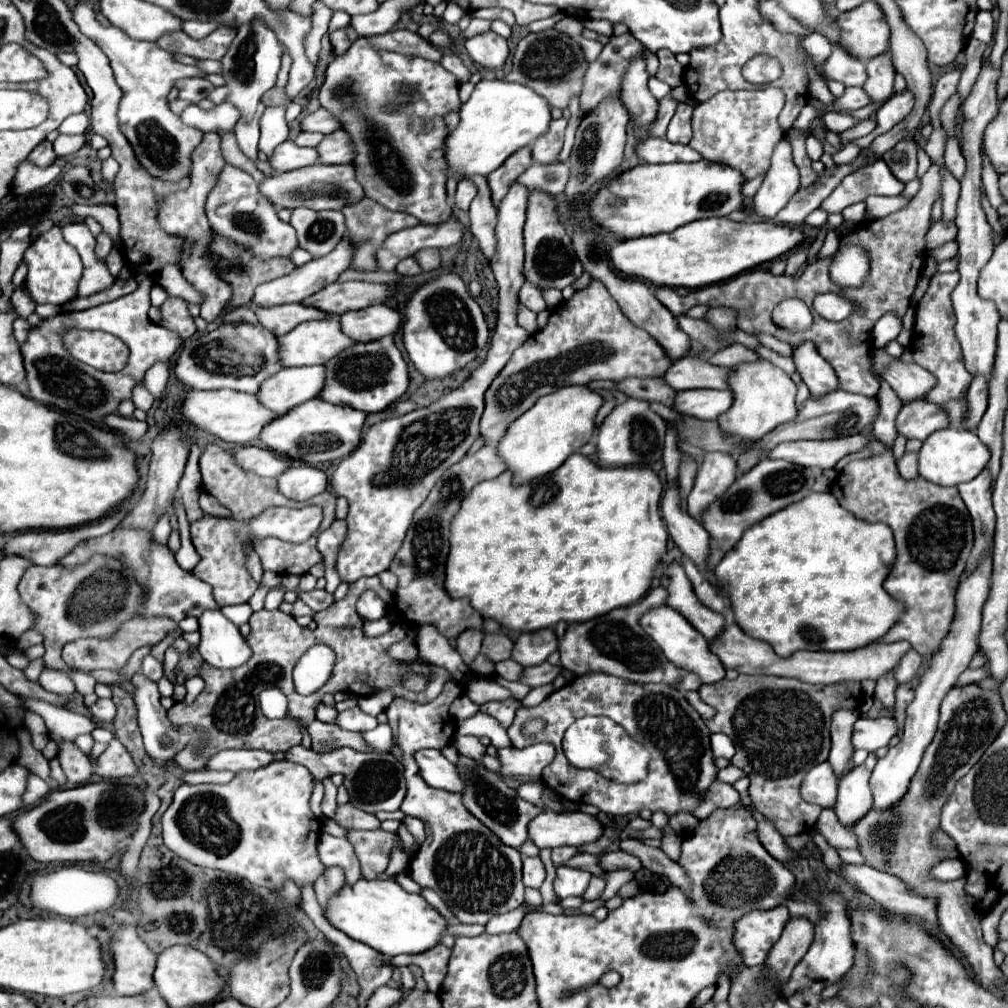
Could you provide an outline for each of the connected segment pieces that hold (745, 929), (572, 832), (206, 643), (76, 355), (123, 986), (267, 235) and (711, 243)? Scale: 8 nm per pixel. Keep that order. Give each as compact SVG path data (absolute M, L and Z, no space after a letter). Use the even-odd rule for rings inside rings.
M780 905L779 907L775 907L775 909L771 909L771 911L751 911L751 913L747 913L745 917L741 917L735 923L733 943L743 953L743 959L745 959L745 965L747 967L761 965L767 959L769 949L777 943L777 939L780 938L789 918L790 914L786 905Z
M543 811L529 823L529 839L539 849L553 849L561 845L585 845L601 835L601 823L581 811Z
M205 611L199 617L199 653L211 667L237 669L251 659L253 651L245 643L239 627L233 625L221 611Z
M67 329L67 345L63 345L73 359L91 365L99 371L121 371L127 363L127 345L105 331Z
M123 923L111 943L117 995L139 995L153 987L153 969L157 955L137 937L135 923Z
M225 165L217 185L207 197L205 213L217 235L245 247L247 251L253 251L253 255L261 261L269 261L275 257L289 257L293 249L297 249L297 235L293 227L277 217L273 203L269 203L265 195L261 195L255 179L239 167Z
M717 217L687 223L671 233L619 241L609 249L609 259L613 259L613 269L621 271L621 275L629 275L629 279L643 279L663 287L699 289L773 261L801 241L803 233L785 225L771 221L735 223L727 217Z

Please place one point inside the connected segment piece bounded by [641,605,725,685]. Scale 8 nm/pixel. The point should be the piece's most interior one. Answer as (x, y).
(686, 648)

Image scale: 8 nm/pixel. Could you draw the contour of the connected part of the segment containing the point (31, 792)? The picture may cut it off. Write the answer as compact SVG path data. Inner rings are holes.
M31 773L31 775L29 775L29 781L27 781L27 791L25 791L25 795L23 795L23 805L25 805L25 809L37 805L47 793L49 793L47 783L45 783L43 779L39 779L37 775Z

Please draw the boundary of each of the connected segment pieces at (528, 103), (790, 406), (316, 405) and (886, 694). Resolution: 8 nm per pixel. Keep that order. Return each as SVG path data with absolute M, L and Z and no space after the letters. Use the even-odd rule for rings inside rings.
M505 79L479 81L469 101L461 107L459 127L445 139L445 159L449 165L449 175L455 179L465 179L469 175L489 175L499 165L503 165L505 159L511 157L515 151L519 151L521 147L527 147L537 137L545 135L545 131L549 129L549 123L551 123L551 107L547 99L537 95L531 87L525 87L521 83L509 83Z
M761 359L755 363L741 363L733 367L729 375L729 391L733 391L735 401L733 407L719 417L719 429L725 435L741 437L741 447L763 439L769 431L779 427L785 421L793 421L797 417L795 393L797 385L785 375L781 369L773 367L769 361Z
M309 399L309 401L301 403L299 407L295 407L293 411L273 419L273 423L269 423L269 427L265 427L265 431L261 431L259 441L267 449L279 453L281 457L293 459L293 461L303 461L307 465L335 461L335 459L343 459L359 445L361 427L365 421L363 415L367 415L367 413L351 409L351 407L331 405L321 399Z
M885 675L883 679L879 679L879 681L877 681L877 687L875 687L875 697L877 697L877 699L881 699L881 703L883 703L885 707L893 705L895 685L897 685L897 683L895 683L893 675Z

